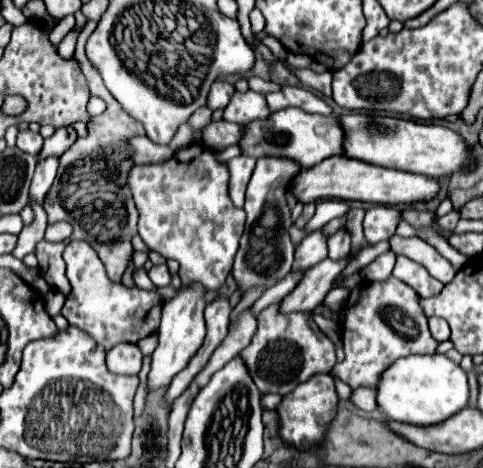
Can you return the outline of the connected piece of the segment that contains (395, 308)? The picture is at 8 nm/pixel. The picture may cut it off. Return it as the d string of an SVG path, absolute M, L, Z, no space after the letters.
M389 278L387 282L367 282L363 286L359 304L345 316L341 338L345 346L345 360L335 364L331 374L351 388L375 388L379 374L383 374L393 360L411 354L435 354L437 348L437 342L431 338L427 328L427 316L419 306L419 296L411 286L397 278Z

